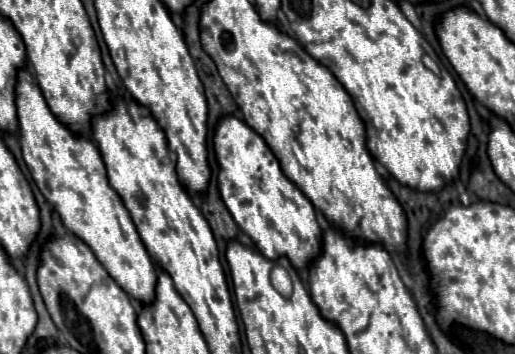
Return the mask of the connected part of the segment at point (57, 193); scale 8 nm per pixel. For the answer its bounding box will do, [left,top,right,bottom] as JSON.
[17,71,157,305]

